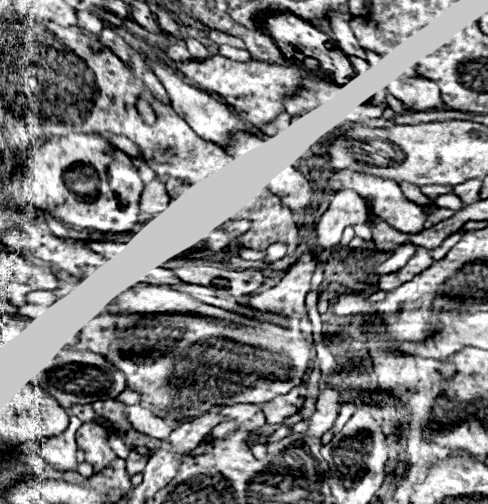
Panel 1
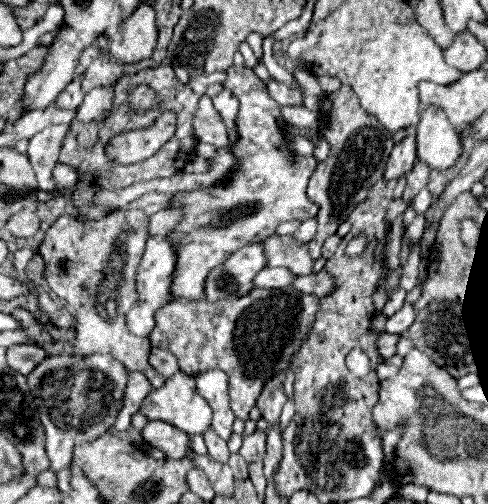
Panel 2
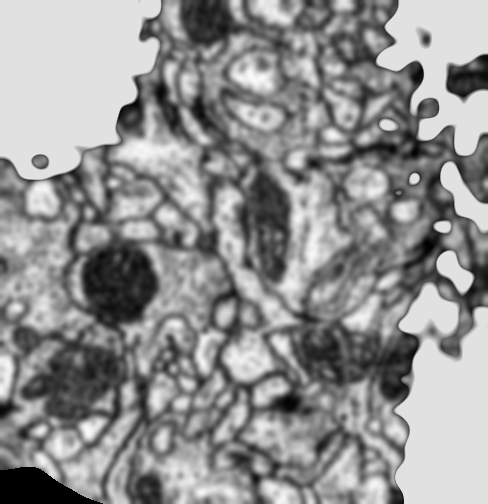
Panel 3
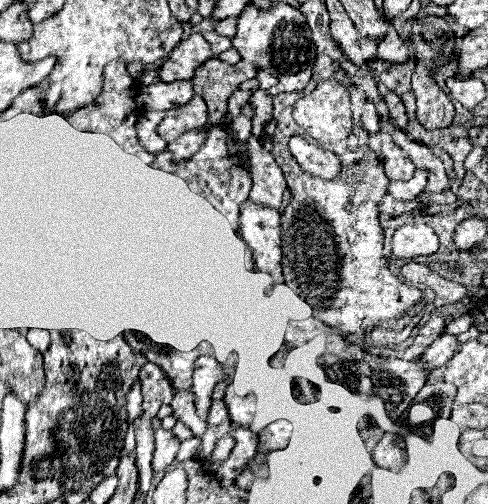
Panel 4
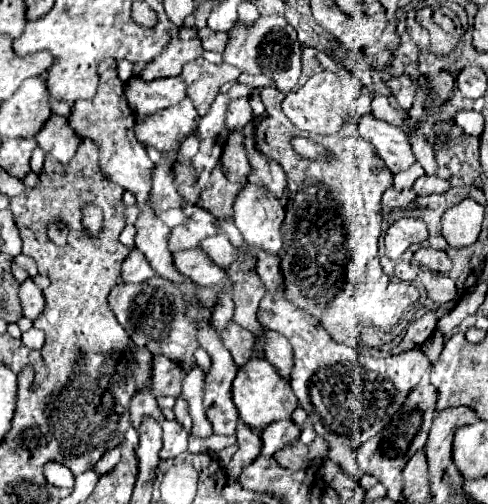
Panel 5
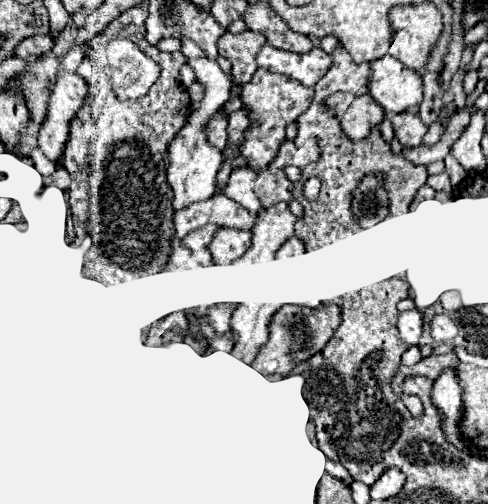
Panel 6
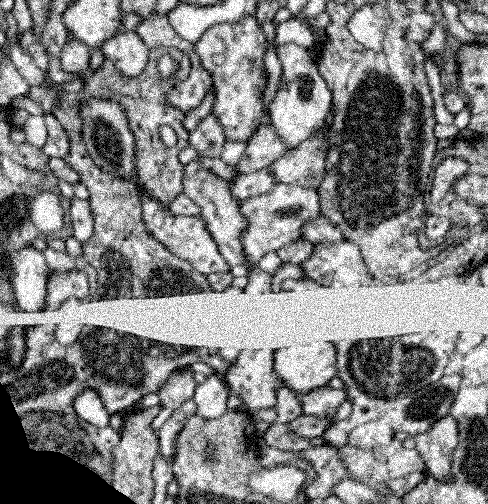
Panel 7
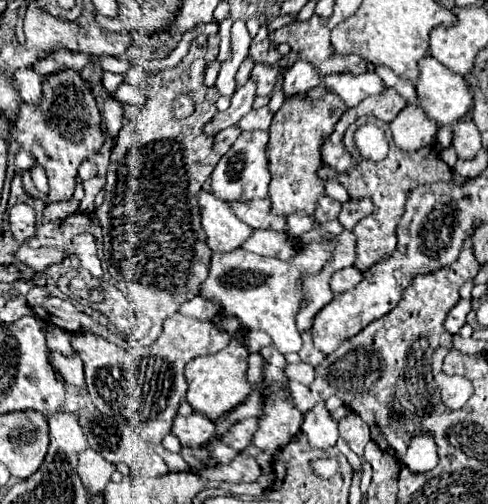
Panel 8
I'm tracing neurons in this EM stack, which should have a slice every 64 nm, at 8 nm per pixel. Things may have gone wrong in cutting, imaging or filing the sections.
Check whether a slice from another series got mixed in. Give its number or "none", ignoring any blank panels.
1

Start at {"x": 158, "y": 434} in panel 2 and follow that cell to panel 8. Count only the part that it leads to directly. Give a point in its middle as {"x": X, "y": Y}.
{"x": 190, "y": 431}

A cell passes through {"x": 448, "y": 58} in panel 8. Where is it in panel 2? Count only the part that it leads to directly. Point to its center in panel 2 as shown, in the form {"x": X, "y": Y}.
{"x": 471, "y": 95}

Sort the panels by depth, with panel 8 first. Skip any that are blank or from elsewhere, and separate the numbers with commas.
8, 7, 6, 5, 4, 3, 2

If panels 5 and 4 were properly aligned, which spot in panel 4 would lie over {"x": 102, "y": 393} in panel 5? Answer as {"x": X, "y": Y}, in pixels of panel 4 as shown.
{"x": 102, "y": 406}

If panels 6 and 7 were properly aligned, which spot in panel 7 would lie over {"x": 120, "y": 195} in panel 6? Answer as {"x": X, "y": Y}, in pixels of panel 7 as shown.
{"x": 379, "y": 148}

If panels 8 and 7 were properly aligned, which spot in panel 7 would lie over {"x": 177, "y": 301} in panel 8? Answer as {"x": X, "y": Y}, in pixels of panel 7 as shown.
{"x": 353, "y": 233}

